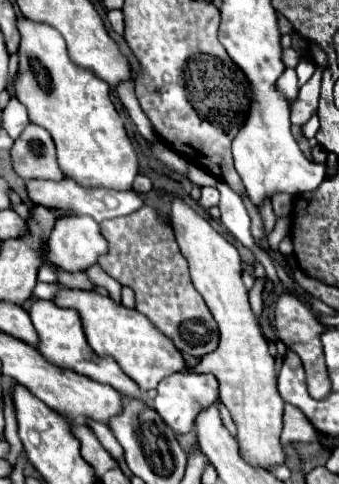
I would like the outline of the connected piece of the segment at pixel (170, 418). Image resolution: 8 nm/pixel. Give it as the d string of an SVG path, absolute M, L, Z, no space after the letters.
M177 371L161 379L161 383L157 385L157 397L153 401L153 407L175 433L189 433L193 429L193 419L197 419L199 411L211 407L217 399L219 399L219 383L215 375Z

